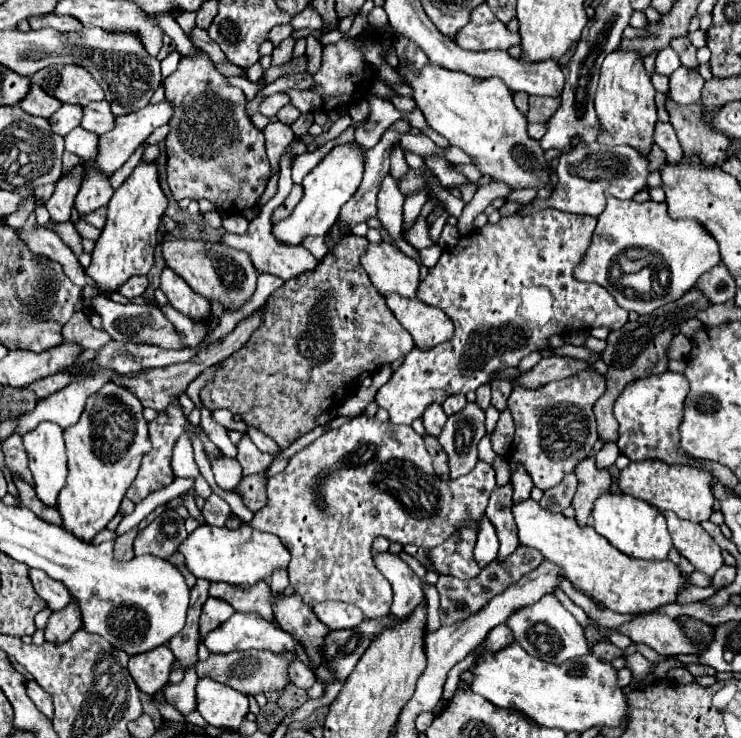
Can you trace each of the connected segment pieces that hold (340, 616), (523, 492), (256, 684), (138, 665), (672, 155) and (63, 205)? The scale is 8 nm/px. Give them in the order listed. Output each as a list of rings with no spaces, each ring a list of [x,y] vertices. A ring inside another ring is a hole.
[[[340,601],[318,603],[314,607],[314,613],[324,625],[328,625],[332,629],[350,629],[350,627],[360,625],[364,619],[364,615],[358,607],[352,607],[348,603],[340,603]]]
[[[518,467],[516,473],[512,475],[512,487],[514,487],[514,495],[512,495],[514,503],[526,501],[526,499],[530,497],[530,491],[532,491],[532,479],[528,477],[528,473],[526,473],[522,467]]]
[[[234,651],[234,653],[210,653],[206,661],[200,661],[196,665],[198,677],[210,677],[218,683],[224,683],[228,687],[234,687],[236,691],[244,695],[256,695],[266,691],[282,691],[288,681],[288,663],[290,655],[274,655],[272,651]]]
[[[162,645],[148,653],[140,653],[130,657],[128,671],[136,683],[136,687],[146,695],[156,695],[168,683],[168,675],[174,663],[172,651]]]
[[[656,123],[656,133],[654,133],[654,139],[656,139],[656,145],[660,145],[660,149],[666,153],[668,161],[670,163],[676,163],[680,161],[680,155],[682,155],[682,147],[678,143],[678,137],[674,133],[674,127],[670,123]]]
[[[82,165],[74,167],[68,175],[64,175],[60,183],[56,183],[54,195],[46,201],[46,209],[50,213],[52,223],[70,221],[74,197],[76,197],[76,191],[80,189],[80,171],[82,171]]]

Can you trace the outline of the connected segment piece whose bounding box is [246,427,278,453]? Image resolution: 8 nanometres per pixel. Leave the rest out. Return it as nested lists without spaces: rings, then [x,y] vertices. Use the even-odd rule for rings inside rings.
[[[248,427],[246,429],[246,435],[250,437],[250,441],[260,449],[260,451],[264,451],[264,453],[272,453],[272,451],[276,451],[278,447],[276,447],[276,443],[272,441],[272,439],[268,439],[260,429],[256,429],[256,427]]]

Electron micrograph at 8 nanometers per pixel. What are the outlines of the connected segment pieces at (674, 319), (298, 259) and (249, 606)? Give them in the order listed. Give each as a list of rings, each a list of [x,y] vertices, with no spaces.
[[[692,289],[690,293],[686,293],[682,299],[668,303],[664,307],[658,307],[656,311],[652,311],[650,315],[642,315],[638,321],[628,321],[622,329],[612,331],[608,337],[608,347],[602,353],[602,361],[608,365],[608,373],[606,373],[606,393],[596,401],[594,405],[594,415],[598,421],[598,439],[602,439],[604,443],[618,439],[618,423],[614,419],[612,407],[616,403],[616,399],[620,397],[620,393],[624,391],[624,387],[632,381],[650,377],[650,375],[660,375],[668,369],[668,357],[666,357],[666,349],[670,345],[670,341],[674,339],[674,335],[678,333],[678,325],[690,317],[696,317],[698,309],[708,307],[708,299],[698,293],[698,289]]]
[[[282,163],[282,171],[280,171],[280,183],[278,183],[278,193],[260,209],[260,215],[250,223],[248,231],[244,235],[232,235],[232,233],[226,233],[222,237],[222,243],[228,245],[228,247],[234,247],[234,249],[240,249],[240,251],[246,251],[254,263],[254,267],[258,269],[258,273],[272,273],[272,275],[278,275],[282,277],[284,281],[286,279],[294,279],[296,275],[302,275],[304,271],[314,271],[318,261],[314,259],[314,255],[304,249],[302,245],[284,245],[284,243],[278,243],[270,231],[270,215],[272,211],[288,197],[290,189],[292,189],[292,177],[290,177],[290,163]]]
[[[210,583],[210,597],[228,601],[240,613],[254,611],[254,613],[260,613],[264,619],[274,621],[274,617],[272,617],[272,593],[268,589],[268,583],[256,583],[256,587],[232,587],[228,583]]]

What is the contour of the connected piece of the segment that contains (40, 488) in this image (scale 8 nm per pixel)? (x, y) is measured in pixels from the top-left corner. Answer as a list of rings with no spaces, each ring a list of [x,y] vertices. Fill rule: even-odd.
[[[40,423],[24,435],[24,447],[30,457],[34,491],[48,507],[56,505],[60,489],[66,485],[66,449],[62,429],[56,423]]]

